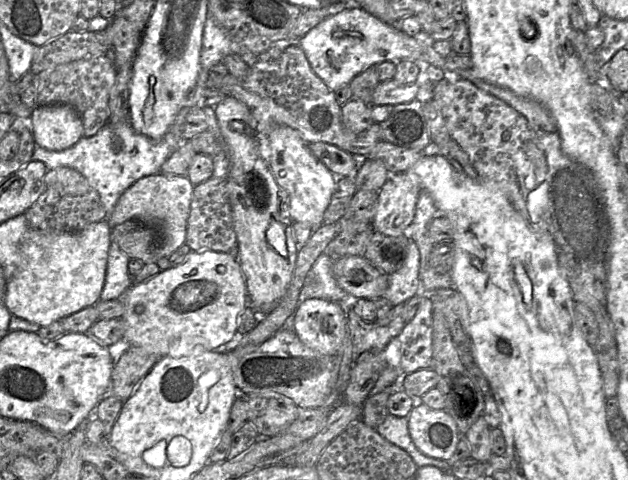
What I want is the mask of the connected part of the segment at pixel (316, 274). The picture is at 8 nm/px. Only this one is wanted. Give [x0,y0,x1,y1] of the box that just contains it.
[299,253,359,309]

